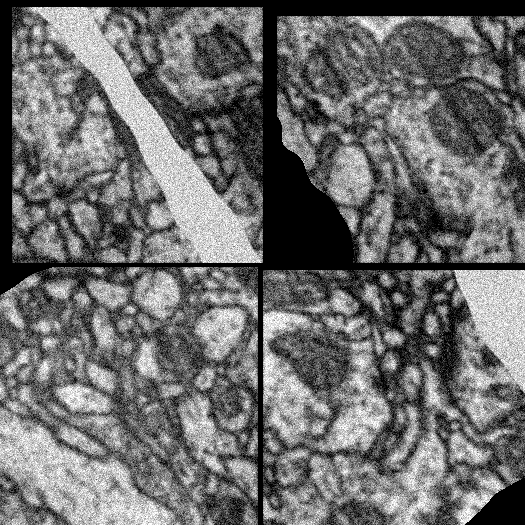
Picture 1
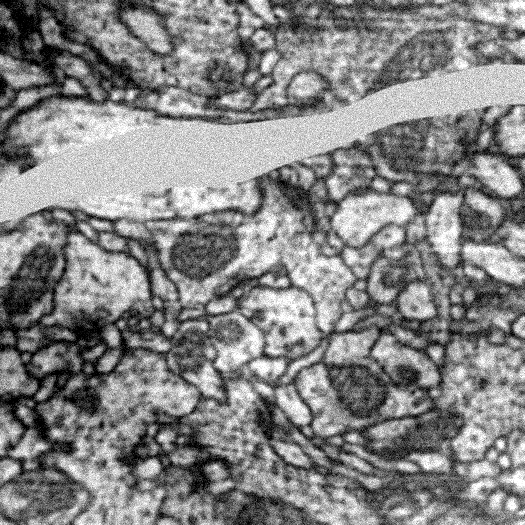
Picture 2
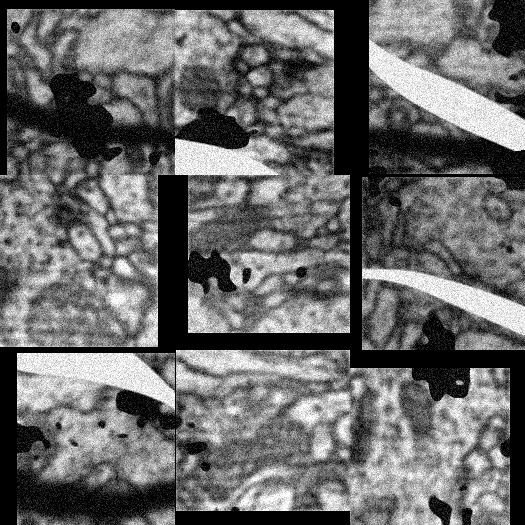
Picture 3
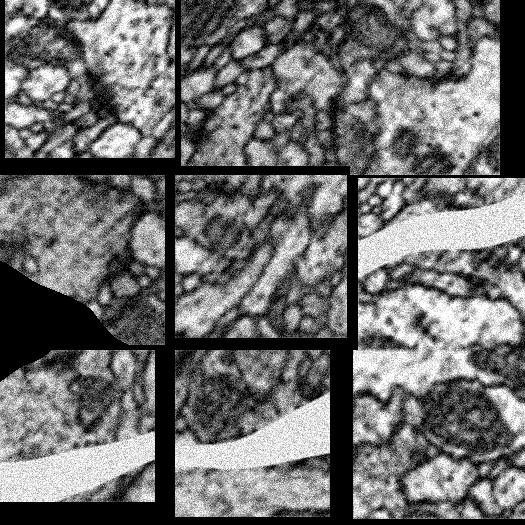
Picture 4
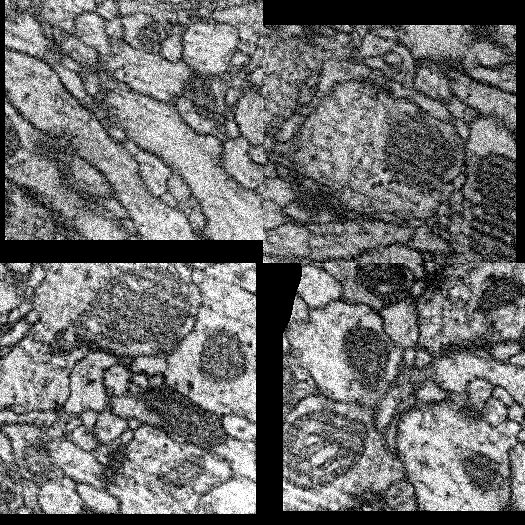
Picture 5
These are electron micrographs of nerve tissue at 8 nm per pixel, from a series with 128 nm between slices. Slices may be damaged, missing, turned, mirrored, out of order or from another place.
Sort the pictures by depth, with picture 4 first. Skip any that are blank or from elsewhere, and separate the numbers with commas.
4, 1, 5, 3, 2

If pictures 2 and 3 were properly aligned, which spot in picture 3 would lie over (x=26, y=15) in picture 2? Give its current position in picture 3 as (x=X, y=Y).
(x=395, y=234)

